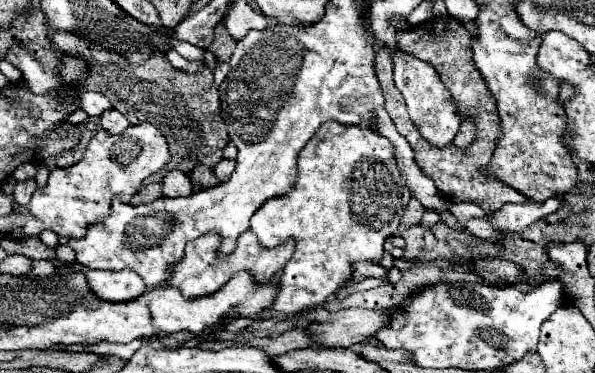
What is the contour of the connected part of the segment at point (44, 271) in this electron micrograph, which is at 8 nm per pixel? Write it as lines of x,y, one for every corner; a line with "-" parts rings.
36,260
32,266
32,274
36,276
52,276
54,274
54,264
50,260

